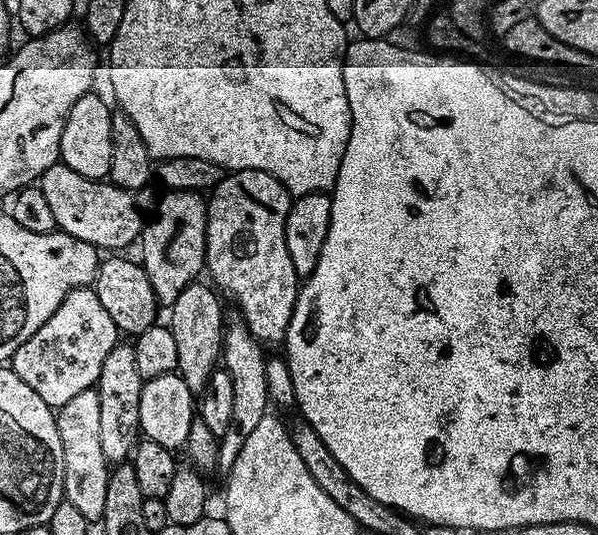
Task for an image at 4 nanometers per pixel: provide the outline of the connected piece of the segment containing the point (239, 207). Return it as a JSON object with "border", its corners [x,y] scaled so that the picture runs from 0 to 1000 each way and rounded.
{"border":[[[395,318],[368,331],[346,378],[344,510],[353,510],[351,525],[375,559],[388,557],[400,570],[398,593],[436,643],[472,641],[478,634],[483,598],[500,551],[503,521],[490,501],[490,486],[483,486],[477,456],[477,411],[488,376],[488,364],[463,335],[450,329],[450,321]]]}

